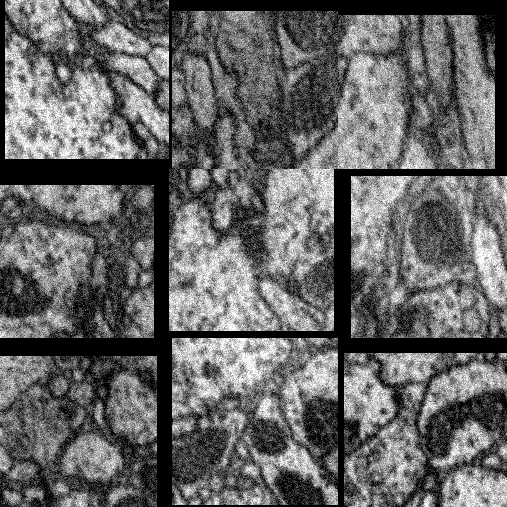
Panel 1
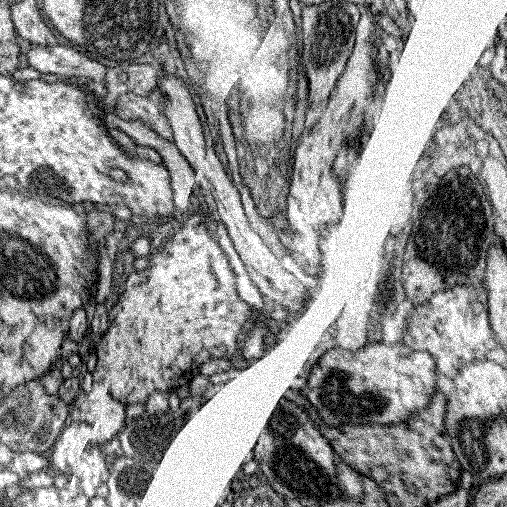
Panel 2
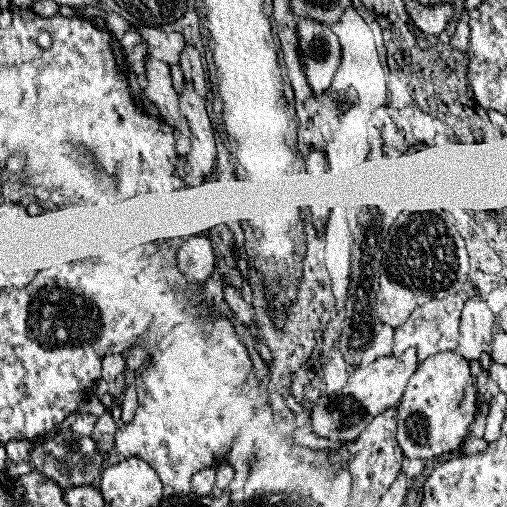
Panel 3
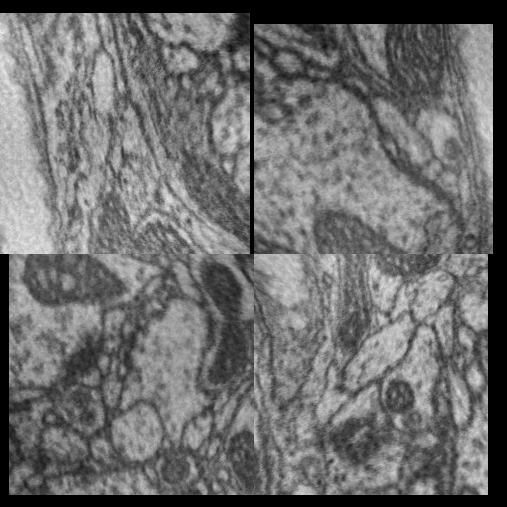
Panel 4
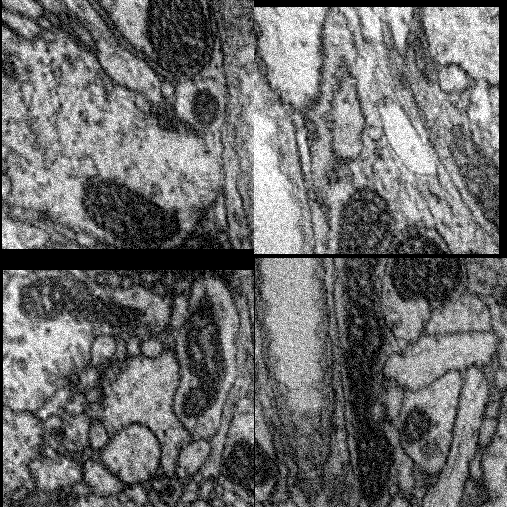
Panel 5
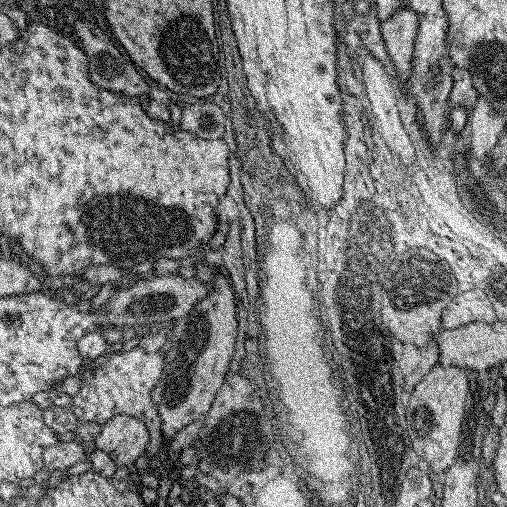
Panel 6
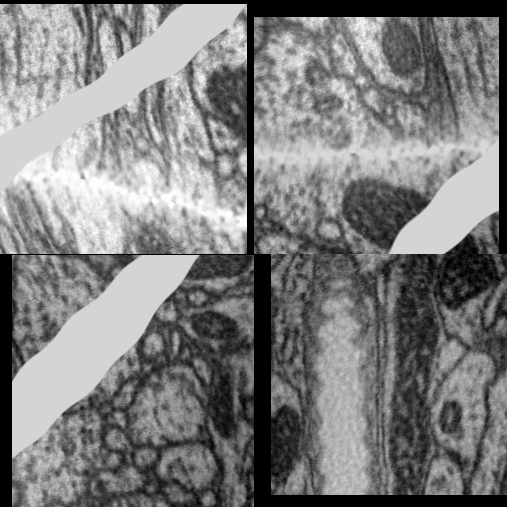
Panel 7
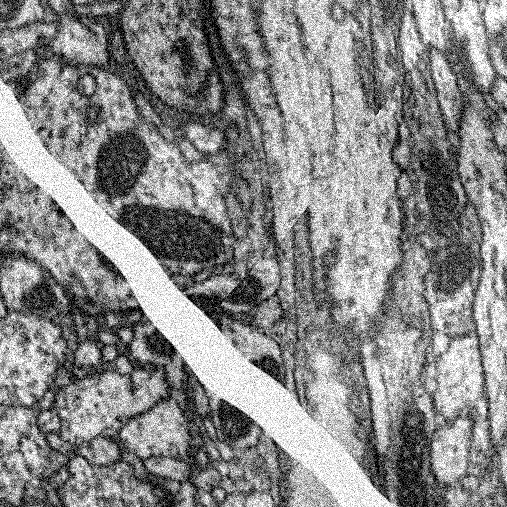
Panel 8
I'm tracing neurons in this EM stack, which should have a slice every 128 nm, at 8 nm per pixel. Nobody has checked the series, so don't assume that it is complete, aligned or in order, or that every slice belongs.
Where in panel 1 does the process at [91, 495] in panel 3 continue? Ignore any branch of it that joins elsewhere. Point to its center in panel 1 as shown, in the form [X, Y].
[24, 472]

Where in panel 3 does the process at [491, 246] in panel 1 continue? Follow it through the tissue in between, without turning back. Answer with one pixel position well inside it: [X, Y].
[477, 321]

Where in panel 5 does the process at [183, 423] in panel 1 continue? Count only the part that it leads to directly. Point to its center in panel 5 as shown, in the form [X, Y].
[191, 458]

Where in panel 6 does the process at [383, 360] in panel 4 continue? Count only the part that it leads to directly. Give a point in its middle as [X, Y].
[480, 345]

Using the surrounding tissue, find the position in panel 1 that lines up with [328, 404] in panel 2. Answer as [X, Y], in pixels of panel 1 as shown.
[321, 416]

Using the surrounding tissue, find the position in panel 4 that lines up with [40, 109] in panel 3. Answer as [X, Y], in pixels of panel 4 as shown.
[289, 173]

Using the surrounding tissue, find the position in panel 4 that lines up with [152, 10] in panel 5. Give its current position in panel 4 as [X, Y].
[400, 37]

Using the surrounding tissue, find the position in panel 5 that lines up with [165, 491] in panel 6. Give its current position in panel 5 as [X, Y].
[188, 506]

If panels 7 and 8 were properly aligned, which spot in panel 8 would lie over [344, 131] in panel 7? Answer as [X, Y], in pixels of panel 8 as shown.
[121, 143]

